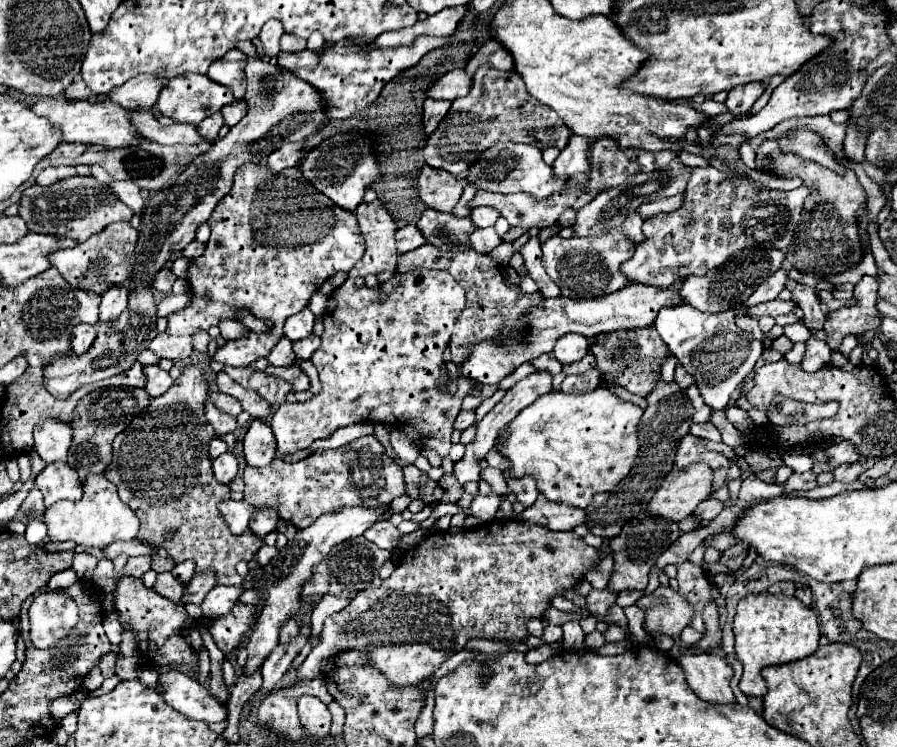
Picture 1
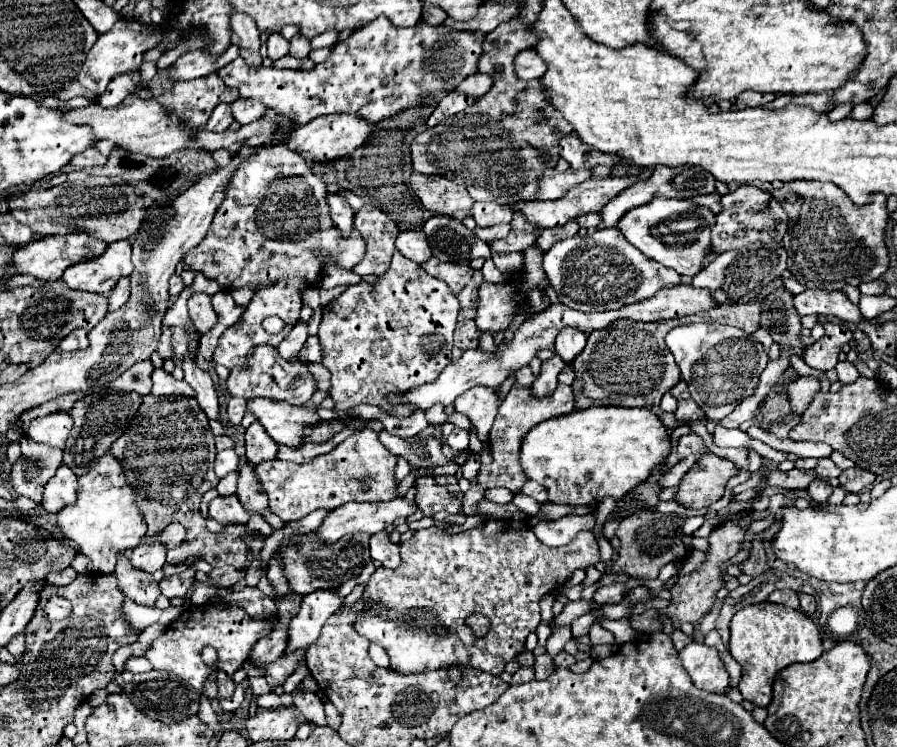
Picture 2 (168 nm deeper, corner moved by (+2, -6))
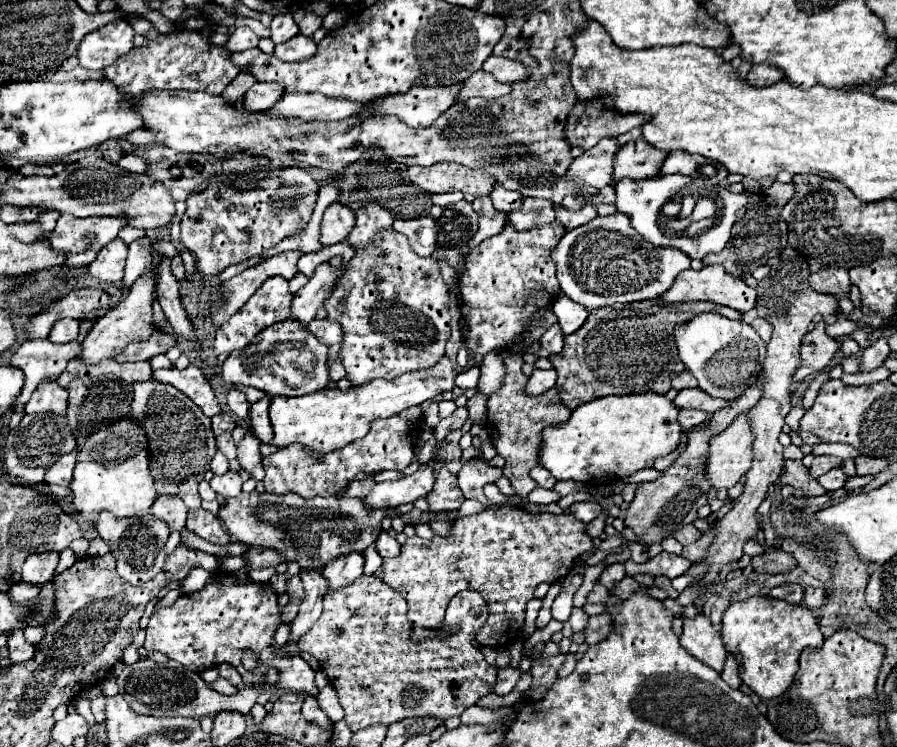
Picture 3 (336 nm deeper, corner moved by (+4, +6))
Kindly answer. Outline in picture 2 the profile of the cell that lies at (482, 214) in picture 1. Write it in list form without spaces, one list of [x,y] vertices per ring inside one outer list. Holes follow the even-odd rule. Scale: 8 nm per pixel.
[[[488,201],[488,203],[476,203],[472,207],[472,217],[476,219],[478,227],[492,227],[498,223],[510,223],[512,221],[512,209],[510,205]]]

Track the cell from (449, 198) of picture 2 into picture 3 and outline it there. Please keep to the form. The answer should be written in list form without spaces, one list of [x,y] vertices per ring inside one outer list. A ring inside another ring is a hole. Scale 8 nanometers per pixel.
[[[449,162],[430,167],[408,167],[408,177],[414,185],[430,194],[462,192],[478,197],[488,195],[496,183],[482,171]]]

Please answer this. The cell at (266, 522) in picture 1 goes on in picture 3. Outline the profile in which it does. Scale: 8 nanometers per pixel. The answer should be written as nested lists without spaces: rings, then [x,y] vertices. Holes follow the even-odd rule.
[[[248,431],[244,439],[238,445],[238,457],[242,471],[250,473],[252,479],[262,479],[264,477],[264,465],[262,465],[262,455],[260,455],[260,441]]]

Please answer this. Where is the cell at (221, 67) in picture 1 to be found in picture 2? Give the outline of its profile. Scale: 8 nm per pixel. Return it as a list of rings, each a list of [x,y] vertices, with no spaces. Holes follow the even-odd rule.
[[[378,17],[368,25],[356,29],[348,39],[338,41],[332,47],[330,57],[324,63],[318,63],[310,71],[292,71],[276,67],[252,67],[242,57],[232,61],[226,69],[220,69],[218,75],[228,87],[236,87],[240,97],[254,97],[266,107],[276,109],[280,115],[290,117],[292,121],[306,125],[316,117],[334,115],[334,113],[352,113],[362,115],[368,121],[382,121],[394,117],[396,113],[420,107],[428,99],[434,99],[438,93],[454,91],[468,75],[478,73],[478,59],[484,53],[482,49],[484,33],[480,31],[458,31],[446,25],[428,25],[424,19],[414,27],[394,27],[386,17]]]

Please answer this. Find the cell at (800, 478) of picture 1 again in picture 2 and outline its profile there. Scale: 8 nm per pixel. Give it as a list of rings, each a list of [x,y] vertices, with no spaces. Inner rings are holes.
[[[818,479],[818,481],[814,481],[814,485],[810,485],[808,493],[812,495],[814,501],[824,503],[824,501],[828,501],[828,497],[832,495],[832,485],[826,483],[826,481],[820,481],[820,479]]]

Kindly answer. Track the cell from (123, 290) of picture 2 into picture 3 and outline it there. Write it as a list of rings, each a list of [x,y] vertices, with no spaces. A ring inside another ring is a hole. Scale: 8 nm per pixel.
[[[142,237],[136,239],[128,245],[128,259],[126,259],[126,267],[124,267],[124,279],[122,279],[122,287],[128,289],[142,273],[142,269],[148,265],[148,257],[150,257],[150,239]]]

